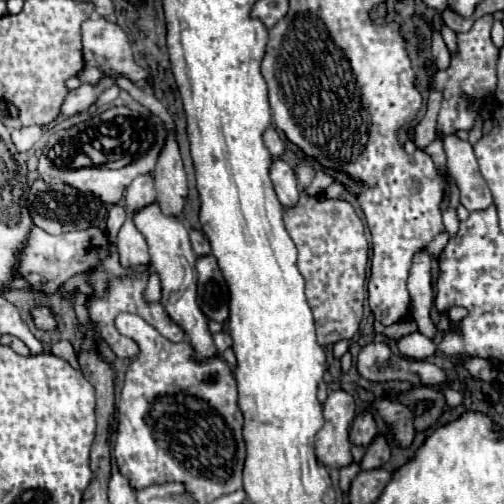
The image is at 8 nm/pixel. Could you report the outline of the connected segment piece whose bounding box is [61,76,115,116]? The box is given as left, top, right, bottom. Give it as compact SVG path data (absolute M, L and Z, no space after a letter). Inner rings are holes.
M103 76L97 84L83 84L81 88L71 90L69 96L65 98L63 106L61 106L61 114L73 116L73 114L77 114L77 112L87 110L87 108L99 98L99 94L101 94L105 88L113 86L113 84L115 84L115 78Z

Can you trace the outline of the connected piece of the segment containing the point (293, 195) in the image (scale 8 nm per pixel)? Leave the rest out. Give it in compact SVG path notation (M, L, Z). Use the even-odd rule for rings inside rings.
M273 158L271 168L269 168L269 176L271 176L275 192L279 196L279 202L283 206L293 206L299 198L297 178L293 174L293 168L287 162L283 162L281 158Z

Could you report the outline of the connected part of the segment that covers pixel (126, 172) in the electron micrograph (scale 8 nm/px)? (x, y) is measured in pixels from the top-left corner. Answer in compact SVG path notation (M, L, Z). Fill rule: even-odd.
M127 106L109 108L103 114L79 122L67 130L59 130L49 136L41 150L37 172L47 184L71 184L79 192L91 192L105 204L117 204L123 200L125 188L139 174L151 174L159 152L163 150L167 130L163 122L153 114L139 114ZM79 154L89 158L89 166L73 168Z

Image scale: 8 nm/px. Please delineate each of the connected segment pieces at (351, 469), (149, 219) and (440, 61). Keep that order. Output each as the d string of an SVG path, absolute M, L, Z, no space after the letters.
M351 462L349 466L343 466L343 468L341 468L341 480L339 480L339 486L341 486L343 492L349 490L349 484L351 484L351 480L355 478L355 474L357 474L359 470L361 470L361 468L359 468L355 462Z
M153 202L147 208L141 208L139 212L133 214L135 226L139 232L145 236L149 244L149 254L151 254L151 268L159 274L161 278L161 288L163 288L163 298L161 304L165 306L167 314L185 330L195 354L199 358L211 358L217 354L211 332L207 328L207 318L197 306L197 272L195 272L195 252L189 242L187 228L177 216L167 216L161 212L159 204Z
M433 30L431 54L433 54L435 66L437 66L439 70L443 70L443 68L447 68L447 66L449 66L449 62L451 62L451 56L449 56L449 50L447 50L447 46L445 46L445 42L443 42L443 36L441 36L437 30Z

